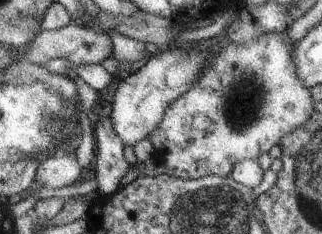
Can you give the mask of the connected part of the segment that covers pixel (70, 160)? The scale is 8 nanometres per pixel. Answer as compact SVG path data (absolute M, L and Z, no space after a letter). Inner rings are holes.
M61 152L56 153L52 157L41 161L38 164L34 182L39 183L39 187L46 188L63 188L63 186L71 186L72 184L79 183L81 181L81 170L83 168L79 165L75 154L63 155Z

